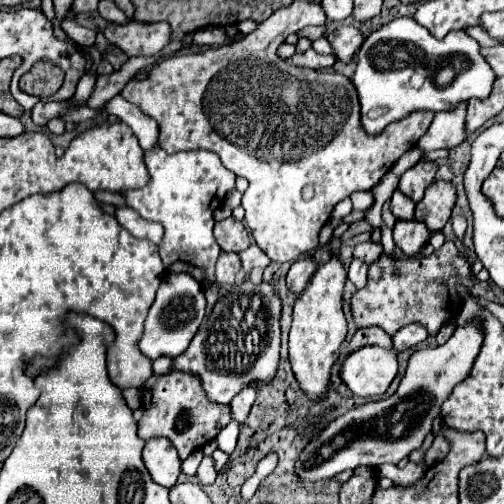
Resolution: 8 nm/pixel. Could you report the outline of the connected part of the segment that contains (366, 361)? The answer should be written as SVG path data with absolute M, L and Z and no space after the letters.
M364 346L350 352L340 366L340 378L354 396L384 394L398 372L396 352L380 346Z

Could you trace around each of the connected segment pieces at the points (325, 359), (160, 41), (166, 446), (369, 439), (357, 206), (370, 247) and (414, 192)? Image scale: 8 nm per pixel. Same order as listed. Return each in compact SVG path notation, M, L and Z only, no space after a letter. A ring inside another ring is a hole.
M338 254L320 264L306 290L294 304L294 320L290 328L290 364L310 398L320 398L330 382L330 368L340 358L340 344L346 338L346 318L342 312L342 294L346 286L346 268Z
M130 22L126 26L110 24L103 31L105 38L128 56L156 56L172 40L172 30L164 22Z
M152 438L146 442L142 452L144 464L156 480L164 488L172 488L180 476L182 460L168 438Z
M472 318L468 324L458 326L446 344L416 350L408 360L404 378L400 380L394 396L356 406L344 416L338 416L334 422L330 422L328 428L316 438L316 444L312 440L302 450L296 462L296 474L312 482L328 480L334 474L354 470L356 466L380 466L384 462L398 464L412 450L418 450L426 434L432 430L434 418L440 414L440 404L452 394L452 388L460 384L464 376L468 376L474 358L478 356L478 348L484 340L482 334L484 326L480 324L480 320ZM336 436L344 436L346 444L336 452L322 452L322 448L328 446Z
M371 191L354 192L350 196L353 210L365 211L371 207L374 198Z
M364 242L364 244L358 244L354 248L354 258L366 262L366 264L372 264L374 260L378 260L382 254L382 246L380 244L374 244L374 242Z
M418 162L414 168L404 172L400 176L400 186L398 190L408 196L414 202L420 202L424 196L424 190L434 182L434 174L438 170L436 162Z

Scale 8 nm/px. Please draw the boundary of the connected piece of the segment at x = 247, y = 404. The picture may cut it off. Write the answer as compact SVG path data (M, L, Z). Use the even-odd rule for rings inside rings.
M248 386L248 388L242 388L234 398L232 398L232 420L236 422L244 422L252 404L254 404L254 398L256 398L256 386Z

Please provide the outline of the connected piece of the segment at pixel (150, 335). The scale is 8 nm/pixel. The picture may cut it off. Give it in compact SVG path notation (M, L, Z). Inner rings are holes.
M168 272L162 278L162 284L156 292L156 300L148 312L146 324L144 324L144 336L138 344L138 348L152 360L160 356L176 358L182 354L188 344L192 342L200 322L204 320L204 308L206 308L206 296L204 288L200 288L200 282L194 276L188 276L188 272Z

